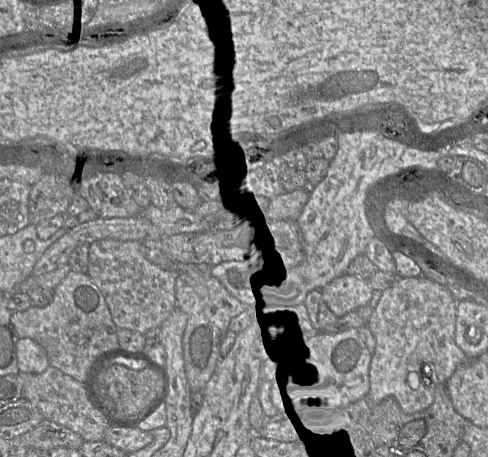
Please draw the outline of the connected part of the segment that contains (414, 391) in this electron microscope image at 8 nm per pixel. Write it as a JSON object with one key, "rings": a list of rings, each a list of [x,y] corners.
{"rings":[[[405,277],[382,295],[367,323],[375,348],[369,365],[366,402],[393,398],[404,414],[429,407],[437,384],[445,384],[454,371],[467,361],[455,342],[458,301],[439,283],[423,277]]]}

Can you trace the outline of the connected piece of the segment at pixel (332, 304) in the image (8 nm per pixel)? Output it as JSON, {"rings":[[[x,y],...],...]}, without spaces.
{"rings":[[[346,273],[319,289],[320,298],[336,317],[366,306],[372,293],[373,289],[368,280]]]}

